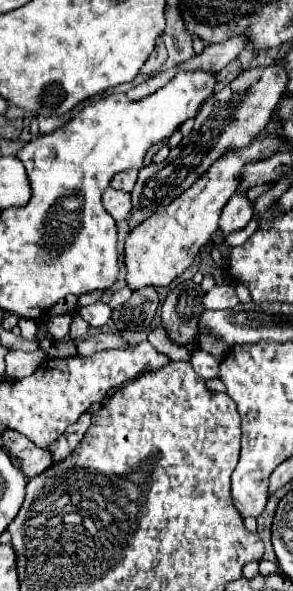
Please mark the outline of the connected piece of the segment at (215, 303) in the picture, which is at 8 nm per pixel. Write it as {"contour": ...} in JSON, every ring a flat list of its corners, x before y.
{"contour":[[216,285,212,291,204,295,206,309,230,309,238,305,238,297,232,285]]}

